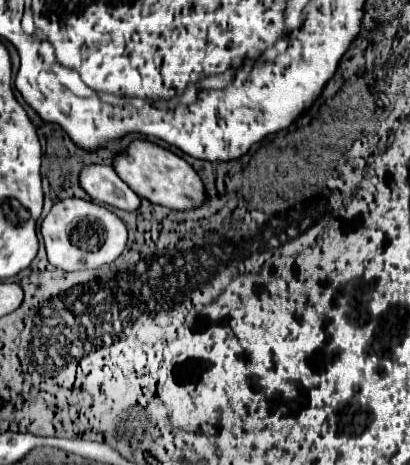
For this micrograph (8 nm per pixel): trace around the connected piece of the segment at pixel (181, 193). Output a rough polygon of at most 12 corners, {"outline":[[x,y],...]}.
{"outline":[[134,140],[114,170],[138,196],[172,210],[206,204],[186,160]]}

